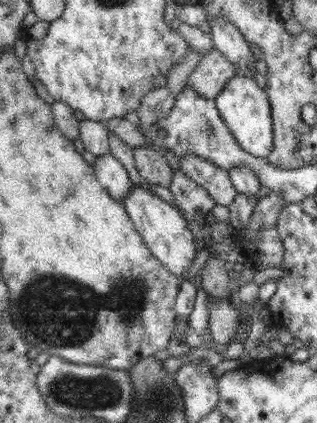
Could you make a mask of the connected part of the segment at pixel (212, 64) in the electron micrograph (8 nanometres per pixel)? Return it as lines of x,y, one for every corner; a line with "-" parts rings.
216,49
203,54
186,77
185,85
206,99
214,99
229,78
234,76
230,64

